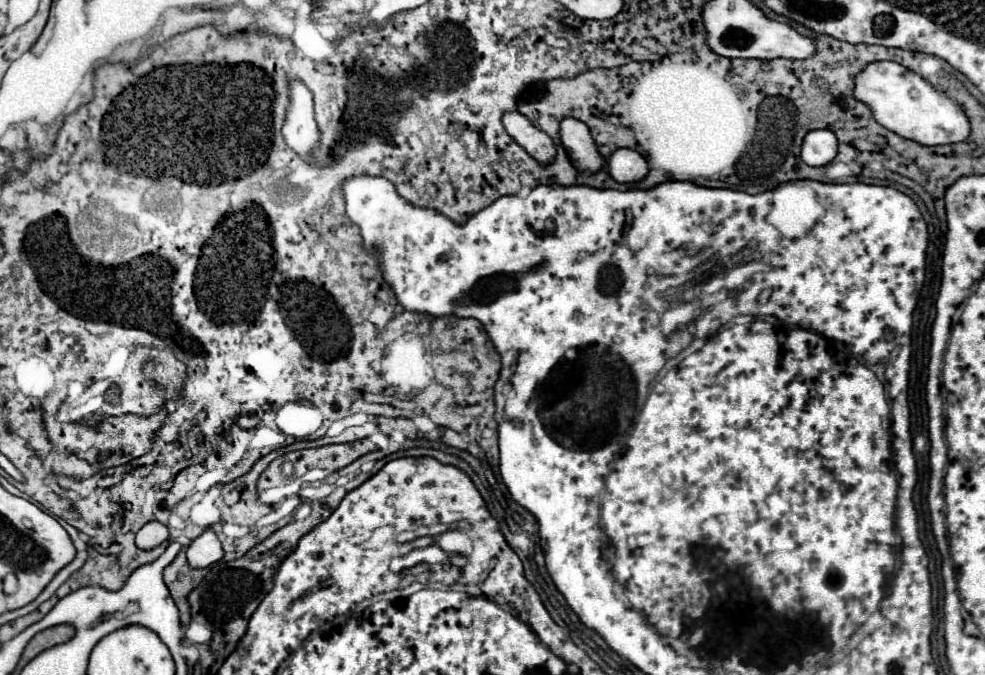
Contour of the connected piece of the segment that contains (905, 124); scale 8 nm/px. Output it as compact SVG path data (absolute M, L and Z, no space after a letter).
M869 62L853 78L853 84L855 100L863 102L881 126L899 134L901 138L915 140L923 146L941 146L963 142L969 136L969 120L963 110L951 98L947 98L947 94L937 92L925 78L903 68L897 62Z

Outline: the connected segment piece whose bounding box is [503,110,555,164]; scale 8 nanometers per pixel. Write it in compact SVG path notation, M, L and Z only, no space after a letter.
M517 110L505 112L503 114L503 126L505 126L507 134L521 148L525 148L537 162L549 164L553 160L555 144L551 142L551 138L547 134L543 134L543 130L531 126L529 118L523 118L523 114L519 114Z

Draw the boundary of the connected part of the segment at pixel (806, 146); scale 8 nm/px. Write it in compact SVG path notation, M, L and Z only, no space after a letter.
M813 130L801 146L801 160L807 166L825 166L837 154L837 138L831 130Z

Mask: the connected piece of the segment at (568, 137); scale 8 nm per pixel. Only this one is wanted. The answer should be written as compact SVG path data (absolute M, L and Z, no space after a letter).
M563 118L559 124L561 144L569 152L571 162L577 170L597 172L603 166L603 158L589 134L589 128L577 118Z

